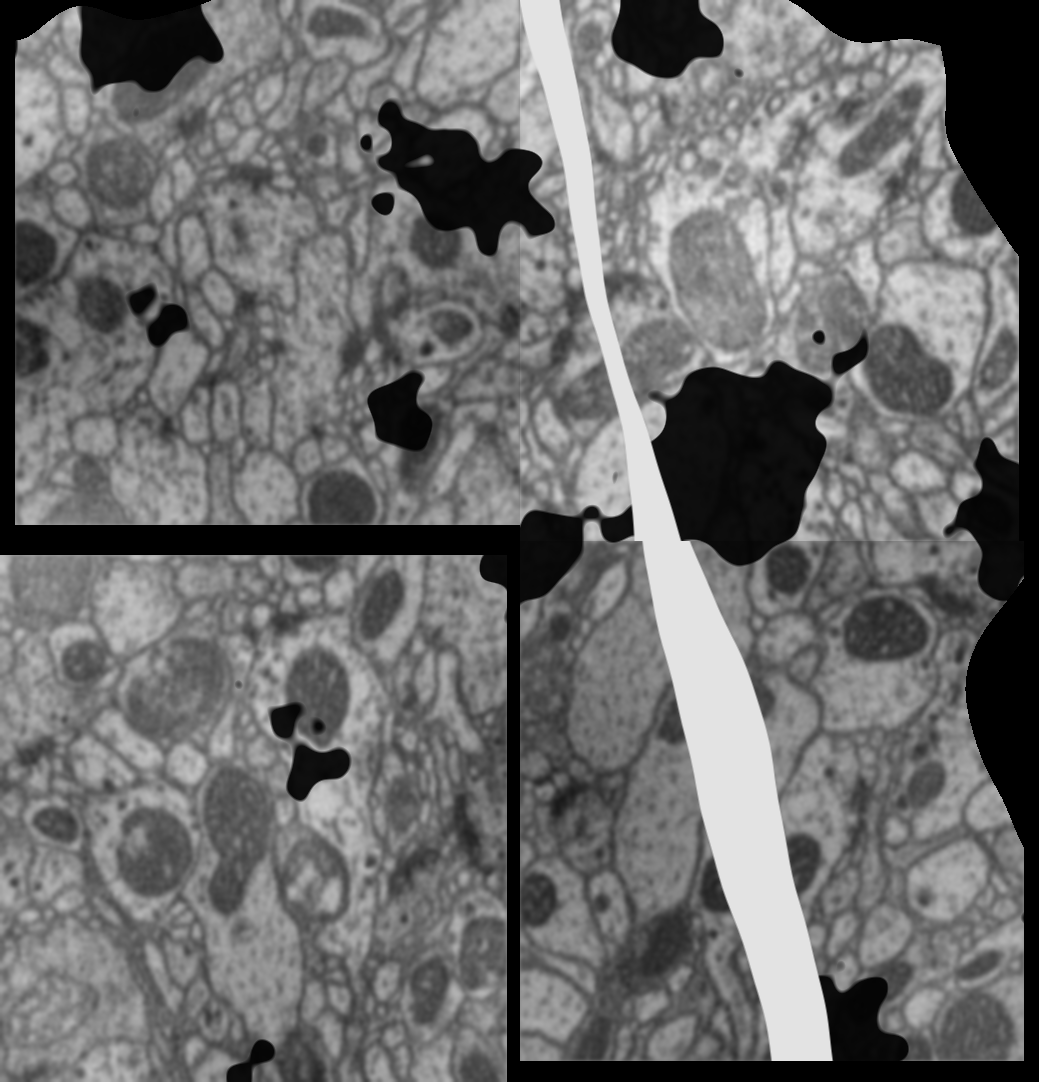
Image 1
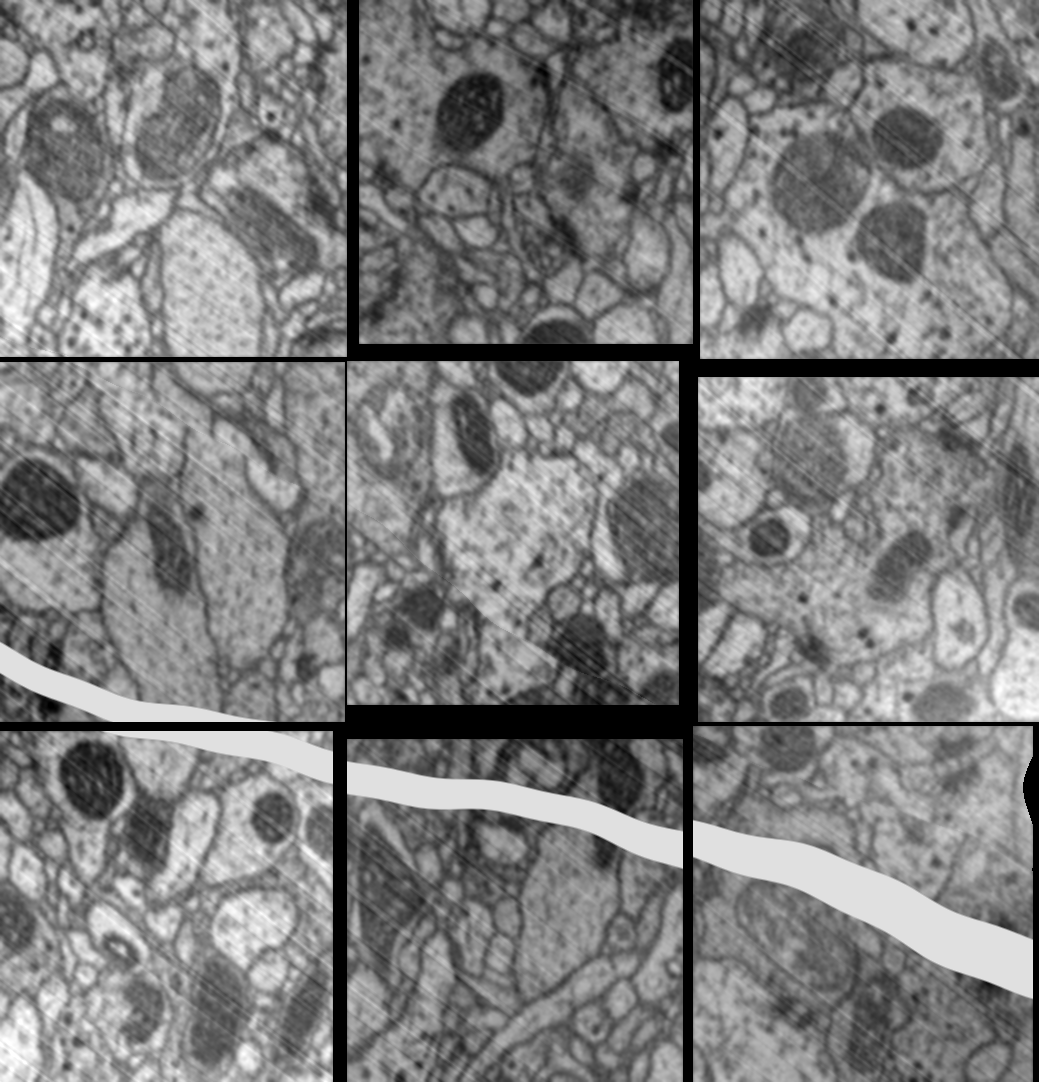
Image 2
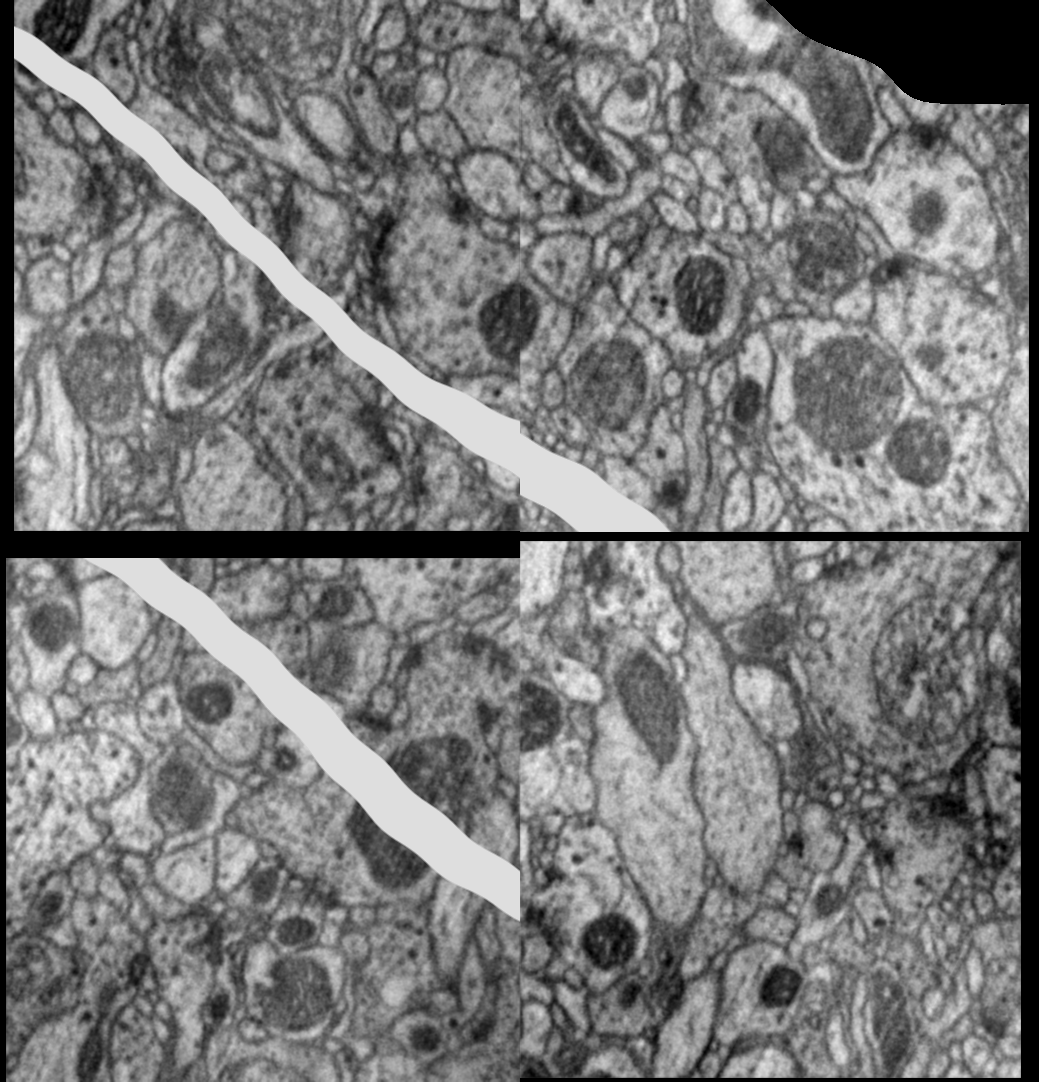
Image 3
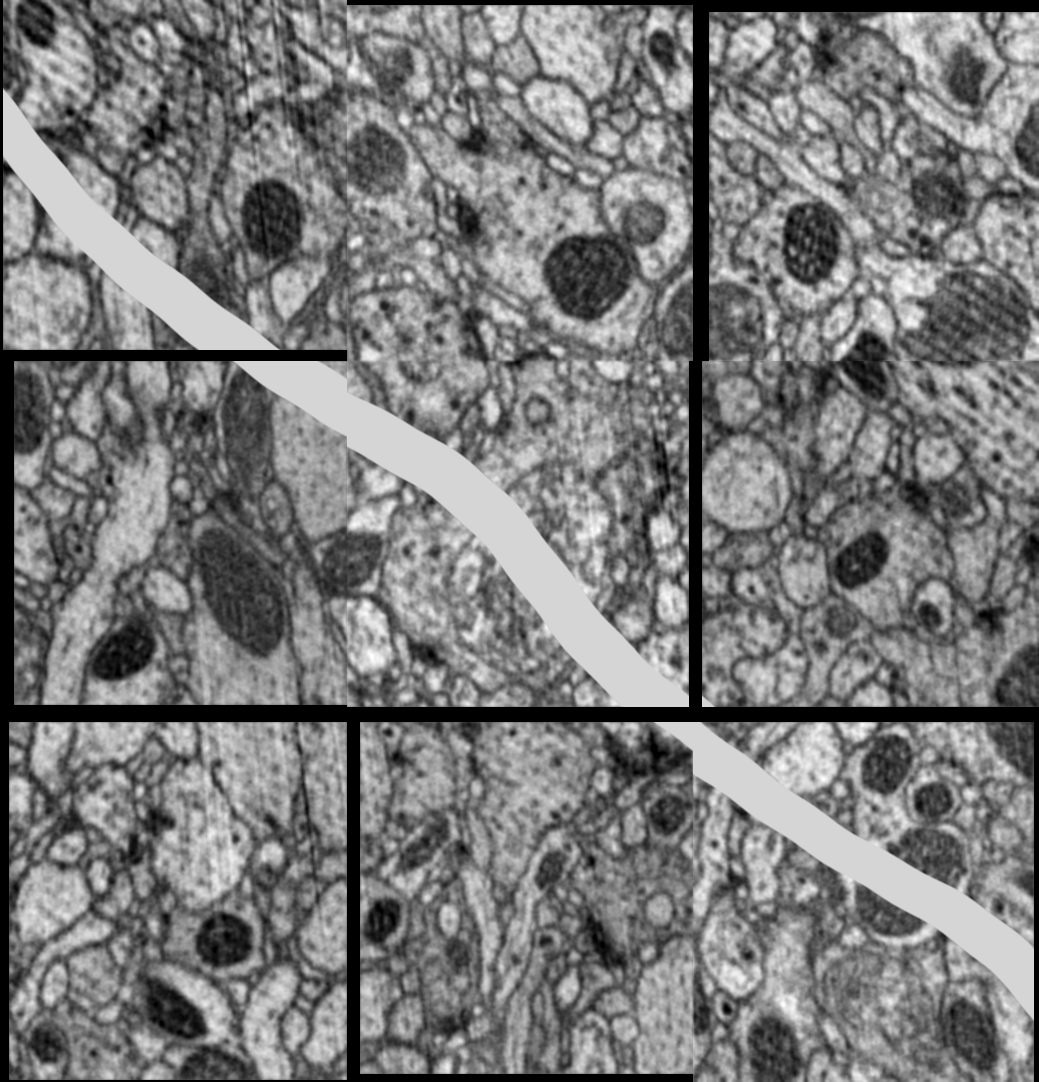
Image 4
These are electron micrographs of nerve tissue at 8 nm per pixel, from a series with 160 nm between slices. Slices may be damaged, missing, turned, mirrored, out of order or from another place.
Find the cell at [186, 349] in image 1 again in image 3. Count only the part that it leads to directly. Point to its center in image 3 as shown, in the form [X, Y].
[769, 504]

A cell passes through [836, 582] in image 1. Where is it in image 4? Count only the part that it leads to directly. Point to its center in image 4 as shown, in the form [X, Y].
[173, 552]

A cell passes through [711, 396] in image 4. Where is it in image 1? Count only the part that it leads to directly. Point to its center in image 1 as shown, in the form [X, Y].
[305, 458]

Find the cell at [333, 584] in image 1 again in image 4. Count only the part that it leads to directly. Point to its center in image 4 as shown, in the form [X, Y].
[672, 604]

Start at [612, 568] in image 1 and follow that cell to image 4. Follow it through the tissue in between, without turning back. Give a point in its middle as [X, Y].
[357, 627]

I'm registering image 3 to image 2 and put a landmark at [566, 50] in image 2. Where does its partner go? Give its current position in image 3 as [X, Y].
[590, 263]

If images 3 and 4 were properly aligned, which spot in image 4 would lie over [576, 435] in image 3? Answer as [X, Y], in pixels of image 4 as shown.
[666, 363]

